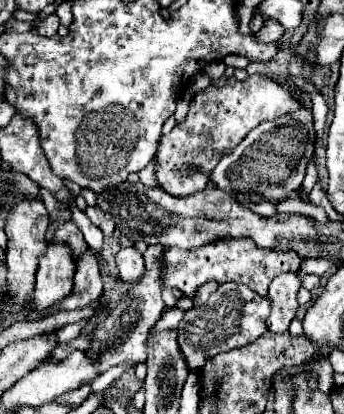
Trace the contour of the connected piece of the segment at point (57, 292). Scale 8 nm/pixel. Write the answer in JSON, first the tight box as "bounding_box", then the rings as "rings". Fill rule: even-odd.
{"bounding_box":[34,244,76,310],"rings":[[[48,244],[36,272],[34,310],[48,310],[50,306],[68,298],[74,286],[74,270],[76,264],[70,248],[62,244]]]}

